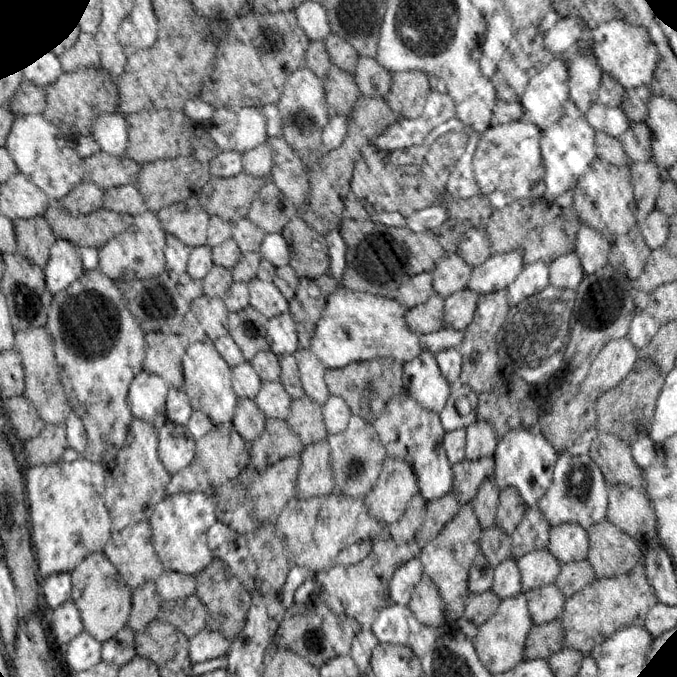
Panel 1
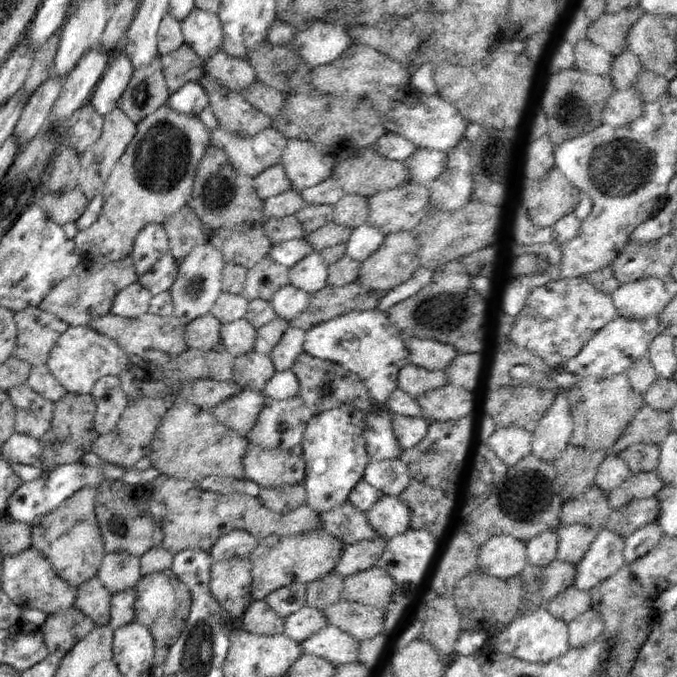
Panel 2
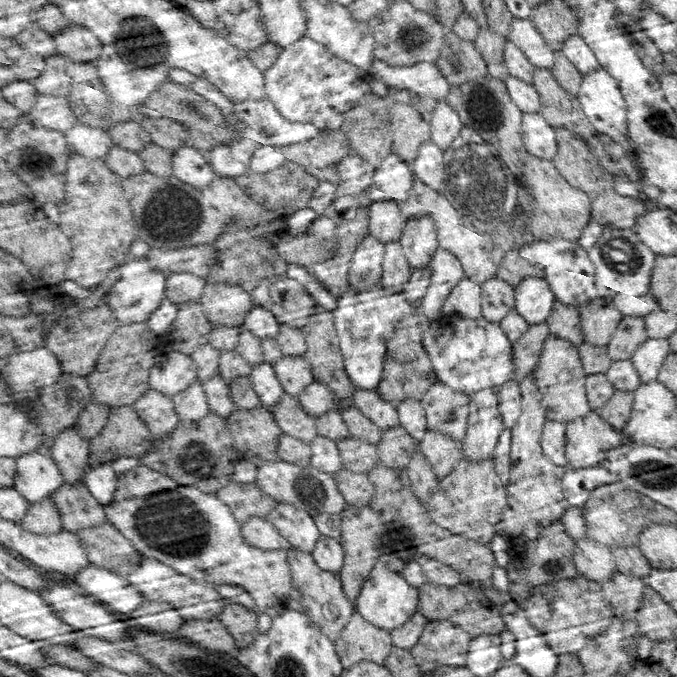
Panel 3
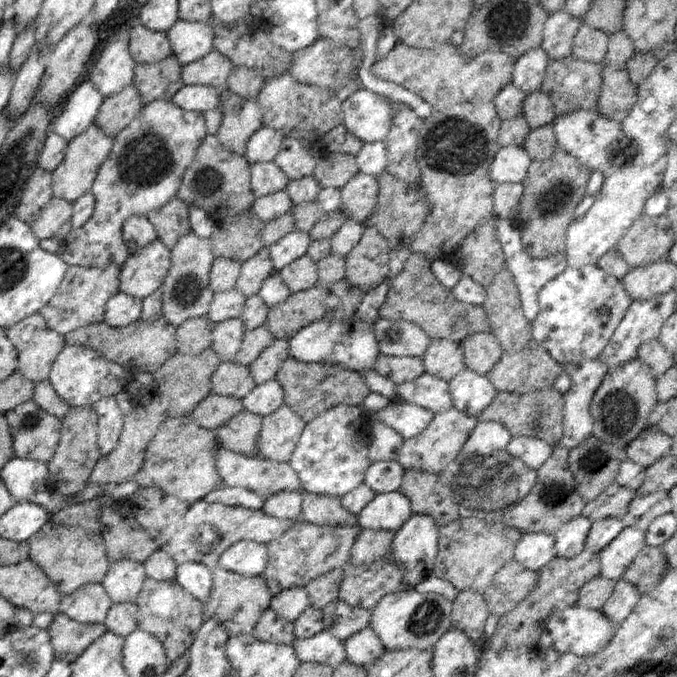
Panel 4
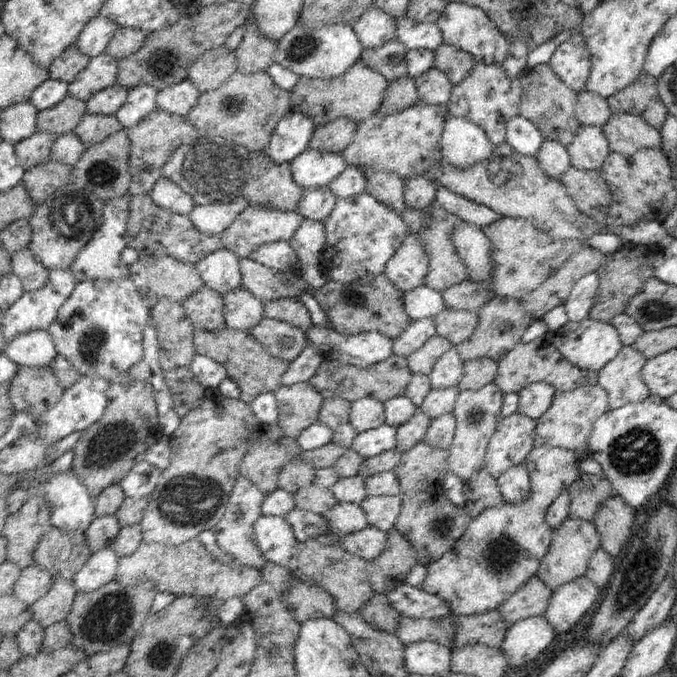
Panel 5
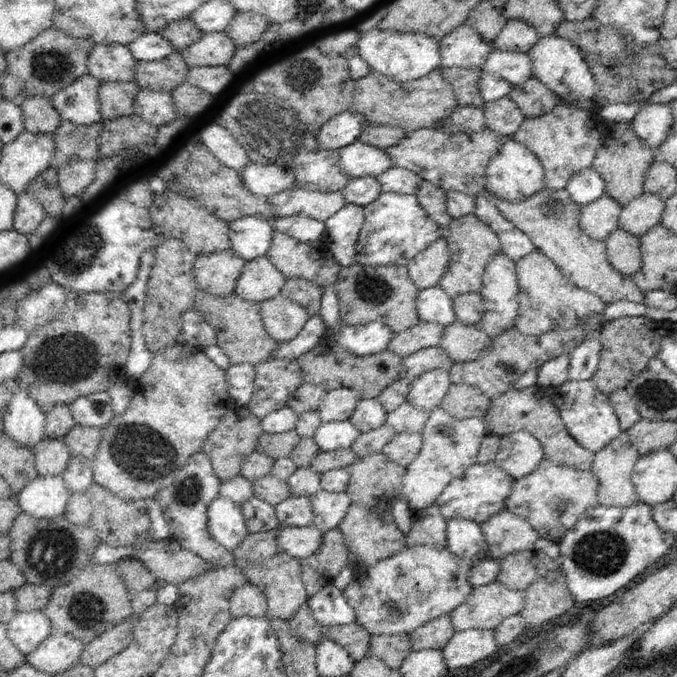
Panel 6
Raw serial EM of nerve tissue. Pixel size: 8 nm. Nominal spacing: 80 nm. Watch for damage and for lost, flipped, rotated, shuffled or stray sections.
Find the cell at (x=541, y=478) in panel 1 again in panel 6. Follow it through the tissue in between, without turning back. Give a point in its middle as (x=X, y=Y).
(x=344, y=128)

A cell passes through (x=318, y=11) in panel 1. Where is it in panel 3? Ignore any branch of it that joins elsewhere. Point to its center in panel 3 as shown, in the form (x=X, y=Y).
(x=90, y=141)

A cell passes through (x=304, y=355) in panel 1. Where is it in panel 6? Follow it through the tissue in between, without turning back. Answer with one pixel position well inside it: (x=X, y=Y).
(x=423, y=333)

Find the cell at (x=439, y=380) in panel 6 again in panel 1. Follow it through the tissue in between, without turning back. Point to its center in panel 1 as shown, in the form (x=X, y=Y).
(x=274, y=400)

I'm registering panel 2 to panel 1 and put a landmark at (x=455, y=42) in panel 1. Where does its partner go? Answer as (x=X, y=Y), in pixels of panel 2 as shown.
(x=628, y=202)

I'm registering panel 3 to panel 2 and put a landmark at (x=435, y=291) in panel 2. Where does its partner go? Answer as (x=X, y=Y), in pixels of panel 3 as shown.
(x=311, y=257)

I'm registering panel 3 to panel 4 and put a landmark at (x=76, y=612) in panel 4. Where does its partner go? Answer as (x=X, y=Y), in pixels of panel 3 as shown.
(x=631, y=609)

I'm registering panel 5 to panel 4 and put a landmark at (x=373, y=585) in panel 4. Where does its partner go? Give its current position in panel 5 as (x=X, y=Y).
(x=347, y=90)

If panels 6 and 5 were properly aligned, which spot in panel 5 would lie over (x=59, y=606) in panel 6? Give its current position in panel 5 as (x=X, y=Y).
(x=135, y=661)

